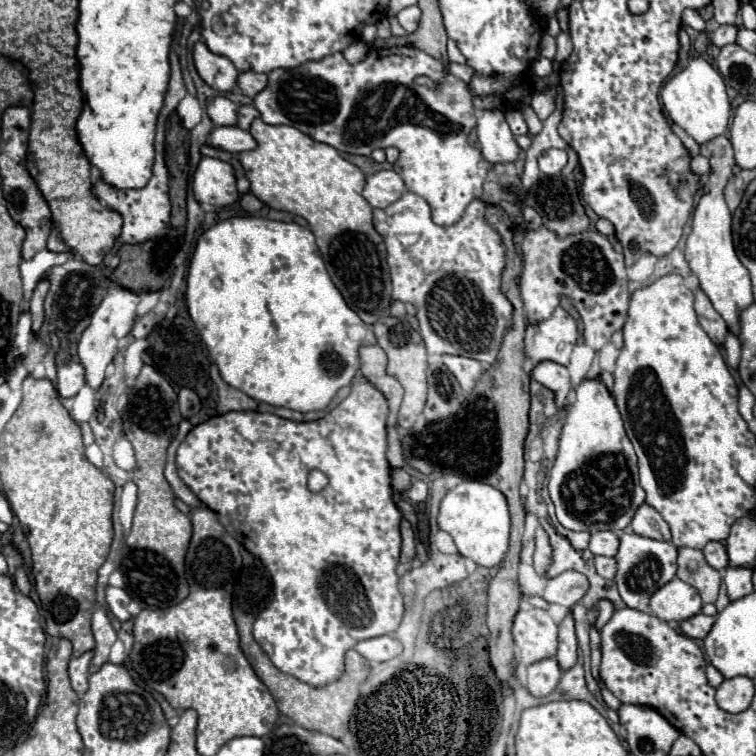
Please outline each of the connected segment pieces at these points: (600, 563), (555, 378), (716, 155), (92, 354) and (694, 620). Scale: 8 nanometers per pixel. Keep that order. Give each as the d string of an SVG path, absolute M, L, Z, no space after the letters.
M596 556L594 564L596 564L596 572L598 572L602 578L606 578L606 580L614 580L614 574L616 574L616 560L614 560L614 558Z
M540 362L534 370L532 370L532 378L536 382L540 382L544 388L554 392L554 402L558 408L566 406L568 394L572 392L572 382L570 382L570 374L566 370L566 366L556 364L556 362Z
M716 136L700 146L700 154L706 156L710 162L710 176L706 184L708 192L702 194L700 202L694 208L692 232L686 240L686 260L692 272L698 276L700 288L706 292L716 312L720 312L720 316L726 320L728 330L738 334L738 314L746 306L750 306L754 298L752 298L750 274L738 260L734 244L732 244L732 216L724 200L724 186L734 174L734 150L726 136Z
M112 286L108 290L106 298L102 300L102 304L98 306L98 310L94 312L94 318L92 318L90 326L84 330L84 334L78 342L78 358L84 366L84 378L86 378L86 384L90 388L98 390L102 386L104 370L112 362L112 358L118 350L118 340L124 338L134 326L138 302L140 302L138 294L130 294L130 290L122 290L120 286Z
M696 614L696 616L692 616L692 618L684 620L684 622L680 622L680 630L682 630L686 636L690 636L690 638L698 638L698 640L702 640L702 638L710 632L714 620L716 620L714 616Z

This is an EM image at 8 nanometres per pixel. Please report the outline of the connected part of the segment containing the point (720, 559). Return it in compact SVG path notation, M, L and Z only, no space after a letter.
M708 542L704 546L704 558L706 562L716 568L716 570L724 570L728 566L728 558L726 558L726 548L720 542Z

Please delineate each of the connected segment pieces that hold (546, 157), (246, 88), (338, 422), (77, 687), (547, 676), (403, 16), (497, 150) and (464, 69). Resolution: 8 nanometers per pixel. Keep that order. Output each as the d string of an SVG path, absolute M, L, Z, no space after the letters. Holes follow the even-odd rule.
M556 148L546 150L546 152L538 158L540 170L542 170L544 174L548 174L548 176L554 176L554 174L562 172L562 168L566 166L566 162L568 162L566 152L564 152L564 150L556 150Z
M240 72L238 74L238 88L242 94L254 98L268 82L268 76L266 74L258 74L258 72Z
M362 370L356 372L356 376L350 382L352 390L350 394L334 408L328 412L328 416L314 420L314 422L294 422L286 420L274 414L262 414L262 412L244 412L244 410L234 410L226 414L212 416L198 426L194 426L184 442L180 444L176 452L176 468L178 476L184 480L184 484L216 514L218 522L252 554L256 556L270 572L272 584L274 584L274 598L272 602L256 616L252 634L254 640L260 644L260 648L268 654L272 664L286 672L296 676L298 680L310 684L310 686L326 686L342 676L344 670L344 654L360 640L382 636L382 634L392 634L400 626L402 612L404 612L404 600L398 590L398 576L396 576L396 566L398 566L398 556L400 556L400 512L392 500L392 486L390 486L390 464L386 460L386 416L388 416L388 404L384 394L370 384ZM312 470L322 470L328 476L328 486L320 492L310 492L308 490L308 474Z
M86 652L78 658L72 658L70 666L68 666L68 676L70 676L70 682L72 682L72 690L80 696L88 690L88 666L90 666L92 656L94 656L94 652Z
M546 658L528 666L528 690L532 696L548 696L562 678L556 658Z
M408 6L408 8L404 8L402 12L398 12L398 22L400 22L400 26L410 34L410 32L414 32L416 28L418 28L418 22L420 22L420 10L418 10L418 6Z
M482 110L482 116L478 116L476 132L482 144L482 154L490 164L514 162L518 158L520 148L510 132L502 110Z
M448 64L448 70L456 76L456 78L460 78L460 80L464 80L466 84L470 84L470 80L476 76L476 72L474 72L474 68L470 68L470 66L460 66L460 64Z

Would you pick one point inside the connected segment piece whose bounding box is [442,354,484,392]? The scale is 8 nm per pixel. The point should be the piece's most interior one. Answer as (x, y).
(466, 370)

